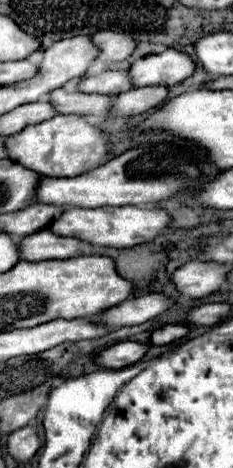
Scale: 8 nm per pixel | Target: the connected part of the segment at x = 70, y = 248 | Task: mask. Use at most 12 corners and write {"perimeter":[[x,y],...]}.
{"perimeter":[[50,228],[20,240],[20,260],[38,262],[80,254],[78,238]]}

